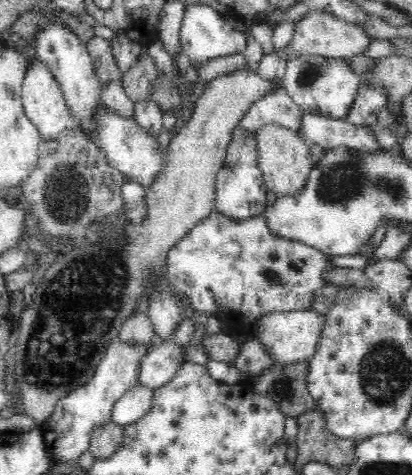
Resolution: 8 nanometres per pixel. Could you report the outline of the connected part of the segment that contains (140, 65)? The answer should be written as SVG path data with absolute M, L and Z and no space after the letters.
M149 54L140 55L121 79L129 99L133 103L151 99L152 85L159 73Z

